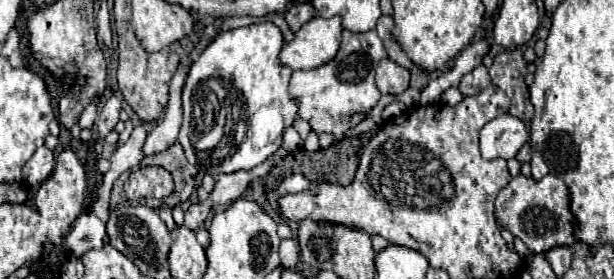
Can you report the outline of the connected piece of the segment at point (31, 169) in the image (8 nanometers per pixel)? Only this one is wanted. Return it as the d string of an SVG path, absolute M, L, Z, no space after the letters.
M47 146L35 150L31 160L23 166L23 182L27 186L39 186L55 168L55 156Z

